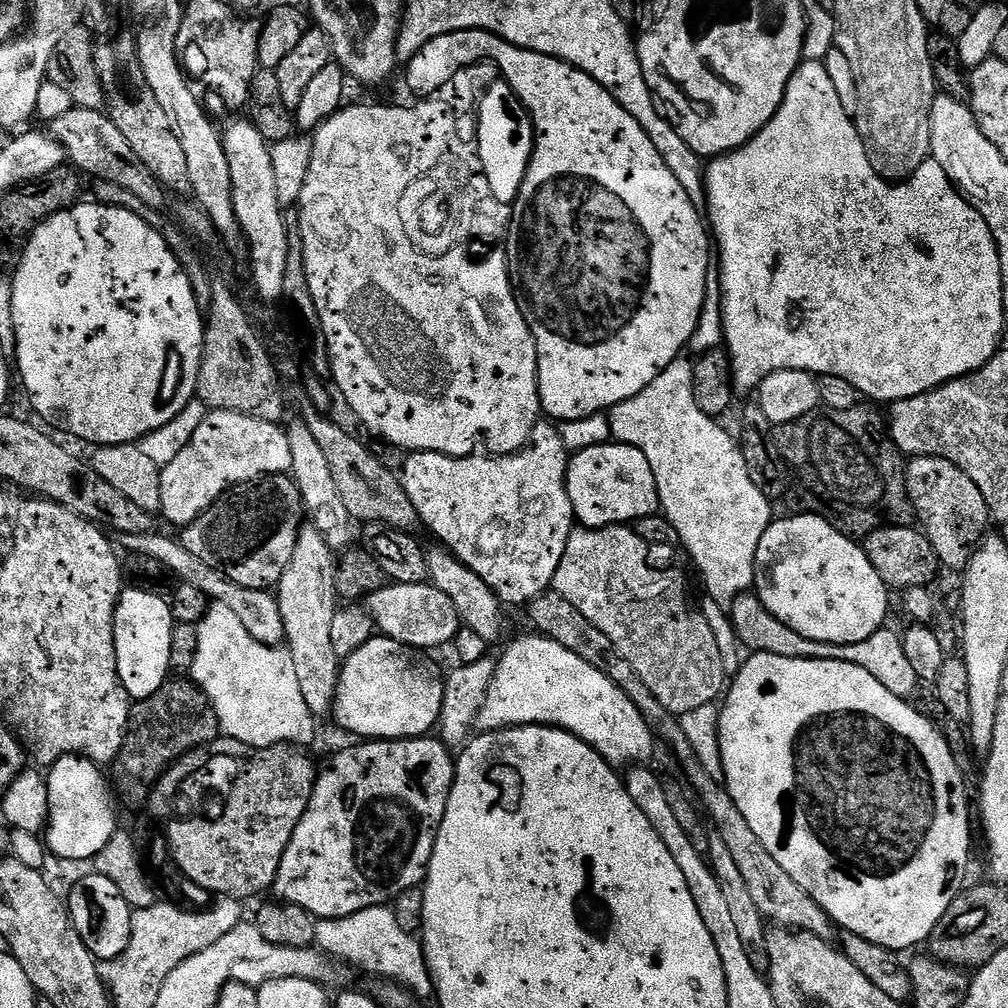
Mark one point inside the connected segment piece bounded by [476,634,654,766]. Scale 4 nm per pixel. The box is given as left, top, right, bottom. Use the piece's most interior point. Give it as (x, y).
(537, 682)

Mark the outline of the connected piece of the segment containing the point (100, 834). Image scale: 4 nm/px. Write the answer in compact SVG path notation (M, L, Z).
M63 756L57 764L51 765L49 772L52 773L47 773L46 776L50 798L46 829L47 851L51 855L53 852L60 860L95 861L102 846L106 846L106 842L110 842L118 830L118 800L105 769L86 756Z

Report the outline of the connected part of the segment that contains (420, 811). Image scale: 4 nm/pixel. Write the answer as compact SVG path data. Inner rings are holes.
M431 735L410 740L368 740L342 749L325 768L323 765L306 814L302 814L286 854L282 854L275 899L302 906L317 920L337 920L358 914L358 910L391 905L402 890L421 887L456 777L456 760L448 752L449 745Z

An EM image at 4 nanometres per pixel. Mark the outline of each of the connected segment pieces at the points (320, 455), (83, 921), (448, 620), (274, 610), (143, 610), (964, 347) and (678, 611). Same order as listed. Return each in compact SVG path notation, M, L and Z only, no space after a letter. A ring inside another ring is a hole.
M307 423L287 425L286 431L292 458L290 475L302 494L307 517L311 520L313 527L323 534L333 550L347 549L353 543L354 521L346 510L346 502L342 502L342 494L338 494L338 486L334 482L334 474L330 470L330 462L326 459L322 446L318 446L318 441L314 438L312 431L308 429Z
M89 874L73 886L72 893L66 896L66 903L82 942L86 942L86 946L97 961L117 960L126 950L132 937L132 913L134 911L126 902L126 898L122 898L122 890L118 890L118 886L110 882L110 878Z
M431 582L389 583L373 596L367 597L366 608L383 635L400 644L407 644L413 650L429 650L439 644L451 645L462 627L454 602L450 602L450 598L446 598L446 594L442 594L442 590L438 590Z
M157 530L127 537L126 543L129 548L127 551L138 556L149 556L162 562L162 566L166 566L177 581L190 586L198 586L198 590L202 590L202 594L206 594L209 601L230 606L230 610L238 614L242 626L246 626L246 630L250 630L250 634L263 644L280 646L285 643L282 610L271 591L250 590L246 586L238 586L238 582L230 582L226 574L214 570L214 566L206 566L206 562L200 561L195 554L190 554L190 550L186 550L186 546L181 544L179 539L172 537L171 540L170 537L163 536L162 532Z
M135 586L121 591L114 614L114 650L118 678L133 701L150 698L163 684L169 683L172 649L172 606L163 595L146 592Z
M810 60L801 63L800 67L796 69L796 73L790 78L778 114L774 114L774 118L770 123L750 142L746 142L734 152L728 152L725 156L715 157L707 165L704 186L706 189L706 216L710 221L715 243L716 240L720 243L720 288L724 291L725 342L723 341L723 343L726 345L728 355L732 358L732 383L737 393L755 393L761 382L778 370L802 370L803 372L811 372L817 377L837 376L838 378L846 378L846 382L850 382L850 386L858 386L861 397L868 399L869 396L872 400L895 402L906 398L914 398L918 394L930 391L931 388L937 388L940 384L945 384L948 380L957 380L959 376L968 376L971 372L977 372L1001 347L1000 335L1004 332L1004 300L1006 300L1006 293L1002 290L1002 262L994 238L990 234L990 226L986 226L986 218L982 218L982 214L978 214L978 210L972 205L972 201L952 183L952 179L948 177L946 170L942 170L942 166L938 166L938 162L931 158L926 162L922 162L922 166L918 166L918 170L913 172L906 182L895 184L878 175L866 154L866 146L862 142L862 138L859 137L855 119L842 106L838 93L834 91L834 82L830 82L830 74L824 69L821 61Z
M632 526L573 527L566 542L566 554L562 554L562 562L558 562L558 570L552 579L552 588L562 594L570 606L582 610L582 614L586 614L586 618L614 642L618 654L634 666L638 678L650 686L654 698L678 718L690 710L698 710L698 706L716 704L725 691L726 677L714 630L710 630L710 622L706 622L703 611L692 605L687 578L676 568L667 568L663 572L649 566L648 545Z

